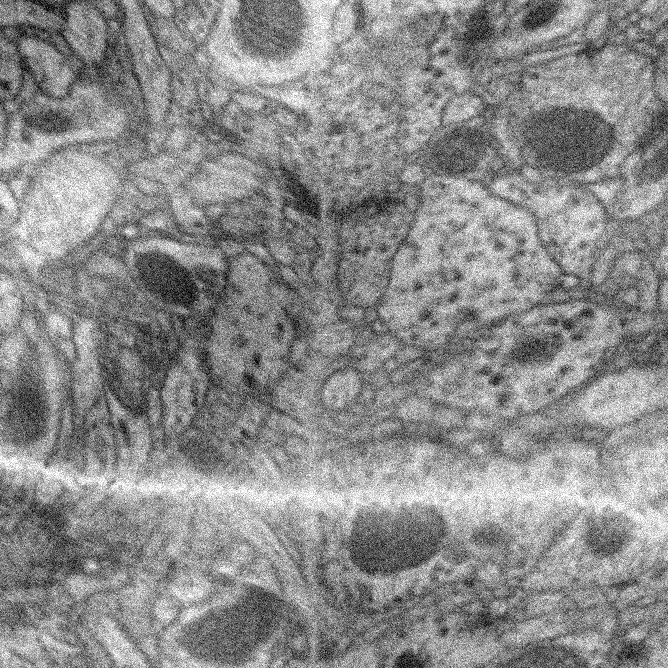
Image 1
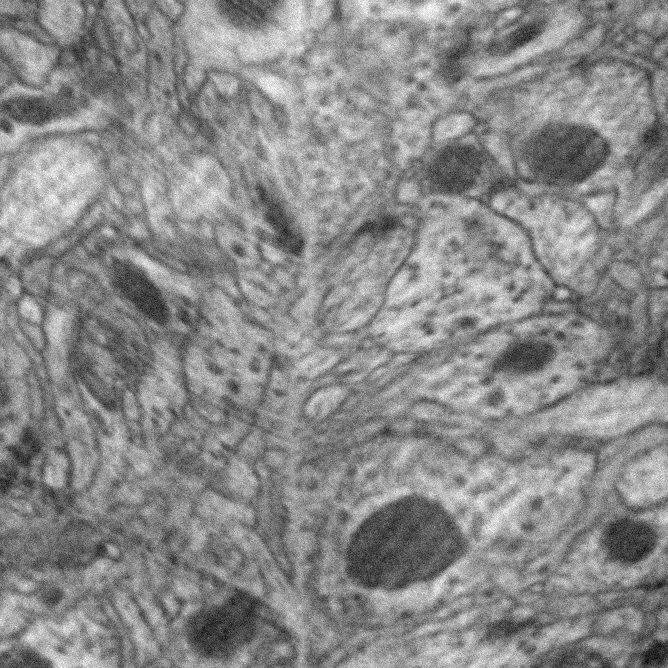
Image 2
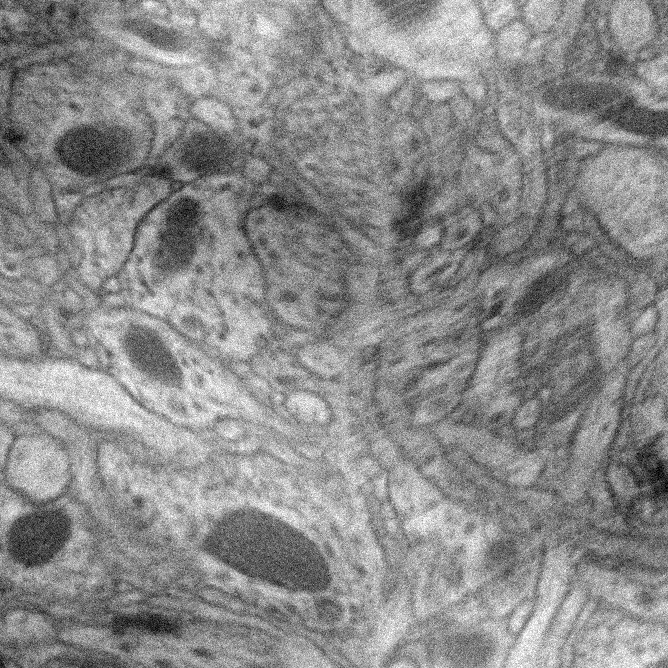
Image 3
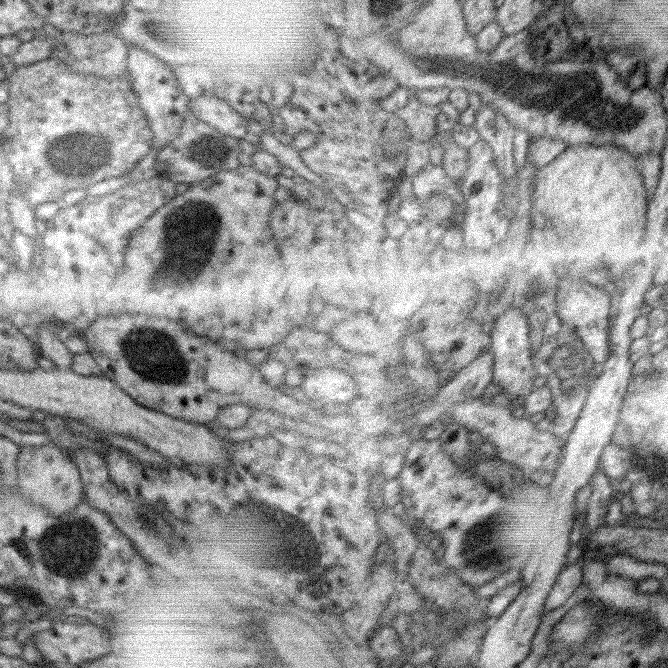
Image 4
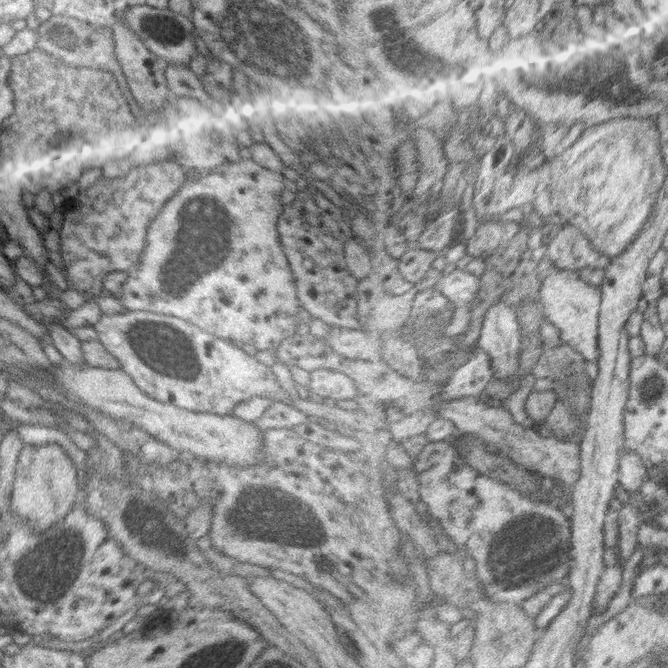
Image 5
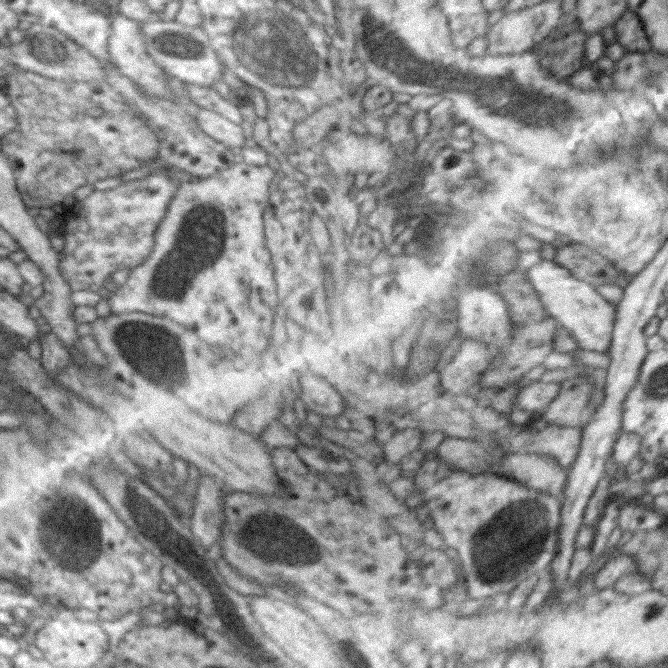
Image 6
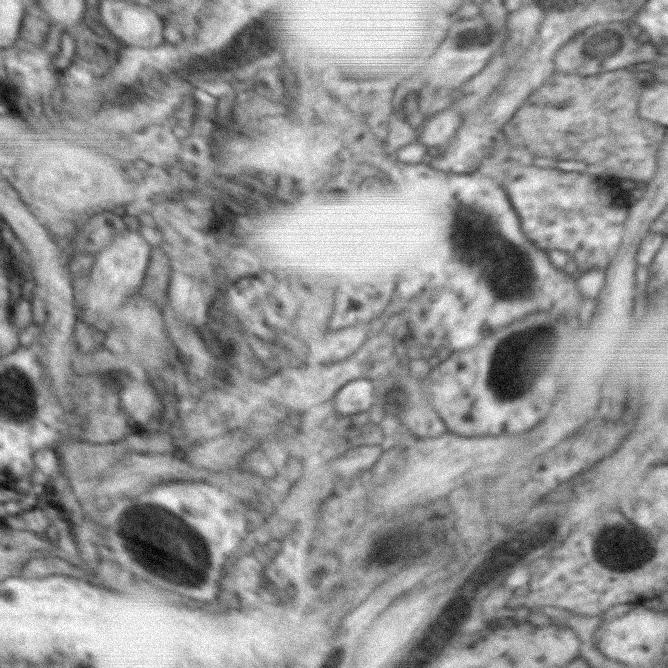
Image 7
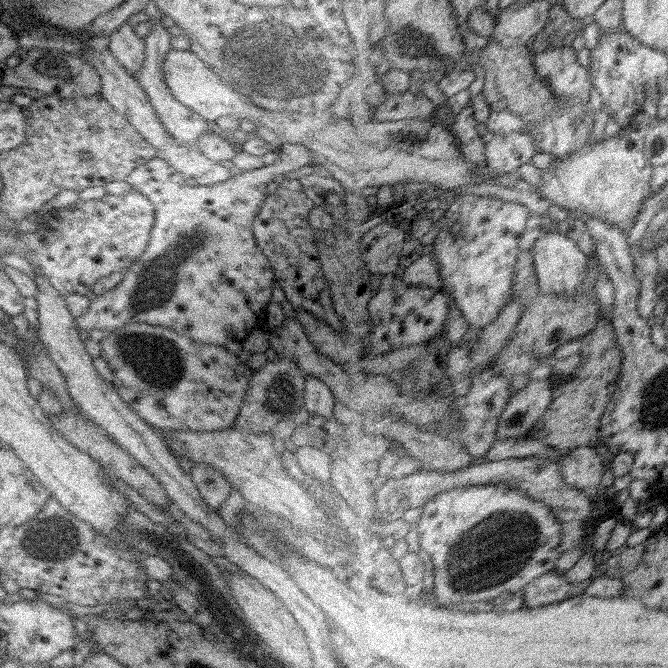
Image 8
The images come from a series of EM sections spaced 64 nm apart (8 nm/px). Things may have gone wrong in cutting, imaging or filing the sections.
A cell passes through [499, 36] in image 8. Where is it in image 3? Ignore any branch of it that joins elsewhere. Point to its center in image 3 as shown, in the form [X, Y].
[543, 11]

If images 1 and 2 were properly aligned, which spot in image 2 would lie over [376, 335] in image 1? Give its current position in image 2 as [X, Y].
[364, 351]

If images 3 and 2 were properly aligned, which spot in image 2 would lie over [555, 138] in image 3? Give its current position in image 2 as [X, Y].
[130, 130]

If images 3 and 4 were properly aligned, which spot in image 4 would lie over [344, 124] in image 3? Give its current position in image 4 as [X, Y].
[341, 122]

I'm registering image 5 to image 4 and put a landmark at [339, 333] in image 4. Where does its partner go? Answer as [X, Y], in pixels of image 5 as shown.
[334, 343]

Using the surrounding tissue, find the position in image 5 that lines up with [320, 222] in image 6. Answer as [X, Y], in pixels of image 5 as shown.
[354, 241]

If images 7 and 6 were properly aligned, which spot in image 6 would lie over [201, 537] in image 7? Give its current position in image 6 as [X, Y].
[477, 533]

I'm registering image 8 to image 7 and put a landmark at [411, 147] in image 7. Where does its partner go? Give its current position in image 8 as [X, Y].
[248, 158]

